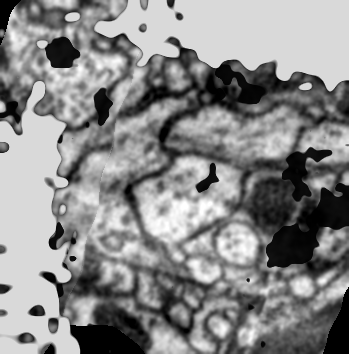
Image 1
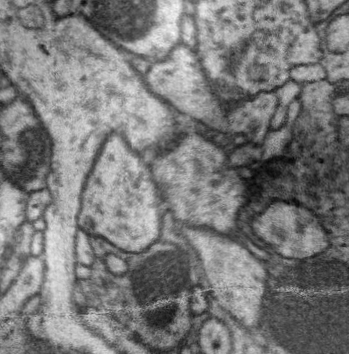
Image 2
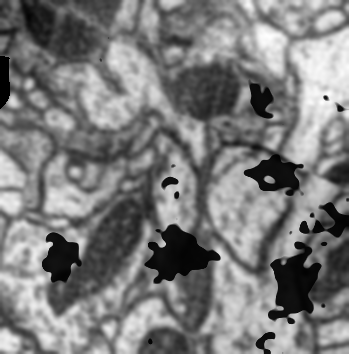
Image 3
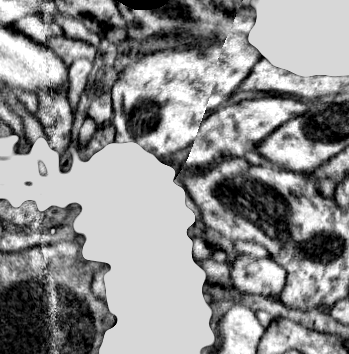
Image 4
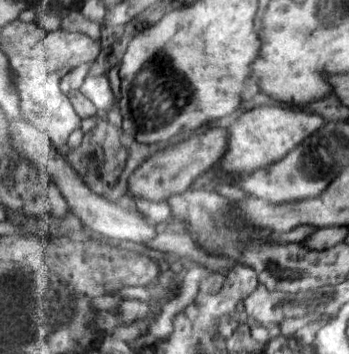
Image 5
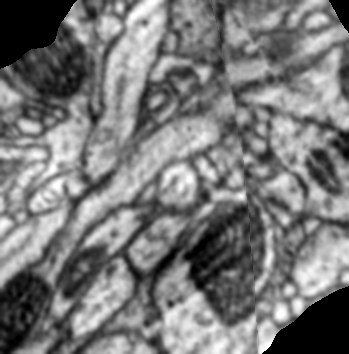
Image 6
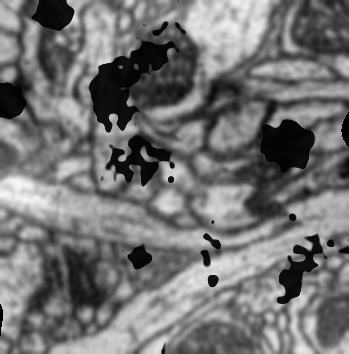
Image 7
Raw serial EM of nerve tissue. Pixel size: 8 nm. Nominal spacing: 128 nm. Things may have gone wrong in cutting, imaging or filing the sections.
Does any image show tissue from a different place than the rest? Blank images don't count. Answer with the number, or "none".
none

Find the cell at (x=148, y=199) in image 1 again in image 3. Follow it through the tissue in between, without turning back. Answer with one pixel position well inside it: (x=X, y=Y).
(x=245, y=195)

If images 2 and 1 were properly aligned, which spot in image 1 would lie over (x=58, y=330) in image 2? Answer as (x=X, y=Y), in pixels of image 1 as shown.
(x=273, y=323)

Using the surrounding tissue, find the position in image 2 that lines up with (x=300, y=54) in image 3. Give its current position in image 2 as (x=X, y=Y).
(x=89, y=340)

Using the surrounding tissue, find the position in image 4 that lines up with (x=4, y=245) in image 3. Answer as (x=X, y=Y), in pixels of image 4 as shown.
(x=309, y=313)

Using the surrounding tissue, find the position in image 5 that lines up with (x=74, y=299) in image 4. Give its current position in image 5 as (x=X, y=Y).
(x=67, y=279)

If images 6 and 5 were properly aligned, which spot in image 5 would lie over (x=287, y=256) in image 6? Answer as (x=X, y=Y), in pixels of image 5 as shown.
(x=131, y=32)

